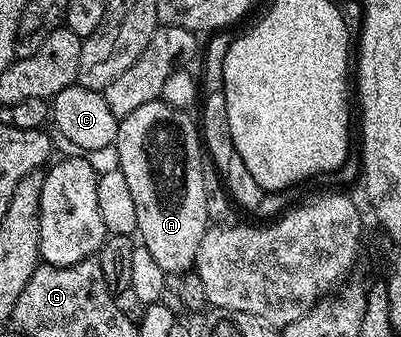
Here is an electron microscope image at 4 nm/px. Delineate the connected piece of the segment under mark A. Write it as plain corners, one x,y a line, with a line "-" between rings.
158,99
151,103
144,103
131,114
120,118
117,123
117,140
115,146
118,149
118,169
123,171
123,176
127,178
131,196
135,199
135,215
137,216
137,233
139,234
140,244
147,247
147,251
151,251
151,256
155,258
155,263
159,263
159,267
163,267
165,274
179,273
186,274
195,266
195,255
199,251
199,243
203,243
203,235
208,231
211,224
206,204
206,192
203,189
203,172
200,167
200,159
203,154
203,142
199,132
199,125
196,120
189,118
190,114
183,109
176,109
174,105
169,105
165,100

